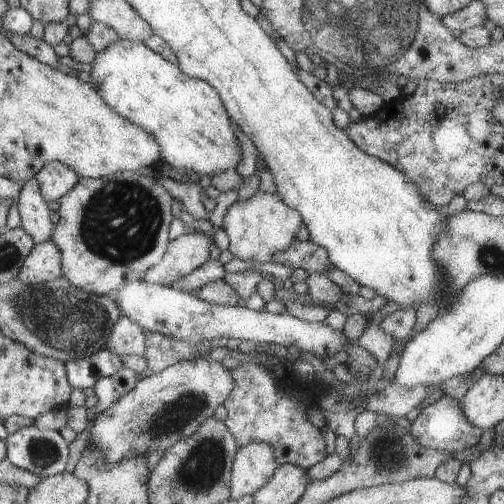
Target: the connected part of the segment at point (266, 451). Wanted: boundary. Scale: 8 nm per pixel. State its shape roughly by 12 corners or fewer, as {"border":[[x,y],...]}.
{"border":[[263,442],[241,446],[231,498],[254,495],[279,464]]}

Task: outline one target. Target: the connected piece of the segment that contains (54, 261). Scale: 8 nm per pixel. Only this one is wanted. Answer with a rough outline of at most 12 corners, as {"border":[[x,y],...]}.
{"border":[[35,243],[17,278],[37,285],[61,276],[61,252]]}

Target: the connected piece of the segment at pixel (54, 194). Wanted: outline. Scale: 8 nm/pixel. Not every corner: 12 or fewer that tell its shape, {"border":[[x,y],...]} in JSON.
{"border":[[61,162],[35,178],[42,196],[60,200],[80,177]]}

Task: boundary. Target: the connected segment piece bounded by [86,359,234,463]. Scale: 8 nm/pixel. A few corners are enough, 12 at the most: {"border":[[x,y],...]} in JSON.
{"border":[[210,359],[175,362],[97,414],[109,463],[167,450],[233,386]]}

